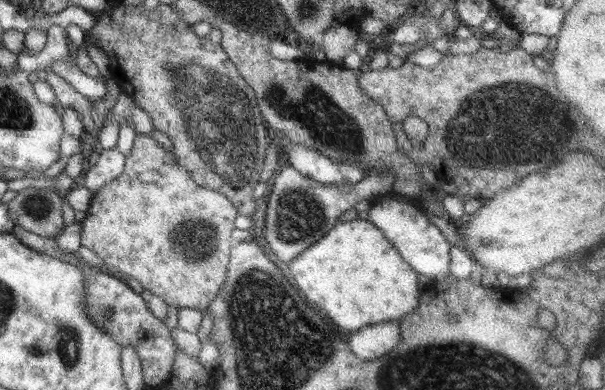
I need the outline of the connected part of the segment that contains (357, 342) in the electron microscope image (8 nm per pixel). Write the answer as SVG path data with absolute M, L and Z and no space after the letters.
M390 320L350 333L348 345L361 361L375 361L392 351L400 341L400 322Z

